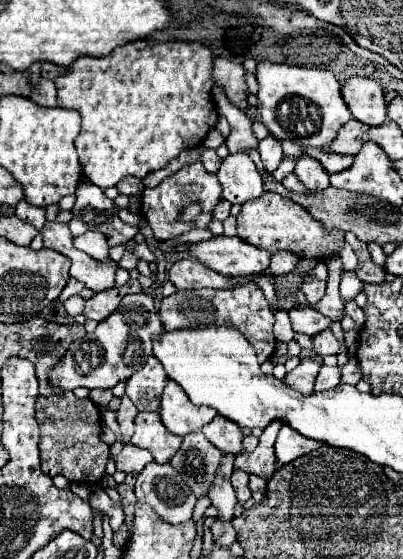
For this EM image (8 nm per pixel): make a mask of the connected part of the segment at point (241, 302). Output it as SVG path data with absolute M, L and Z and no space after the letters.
M251 282L241 288L233 290L185 290L175 292L161 300L159 316L165 330L179 330L179 328L205 328L205 326L229 326L241 330L247 340L253 344L259 362L271 358L275 350L275 336L273 336L273 310L267 304L263 292Z

